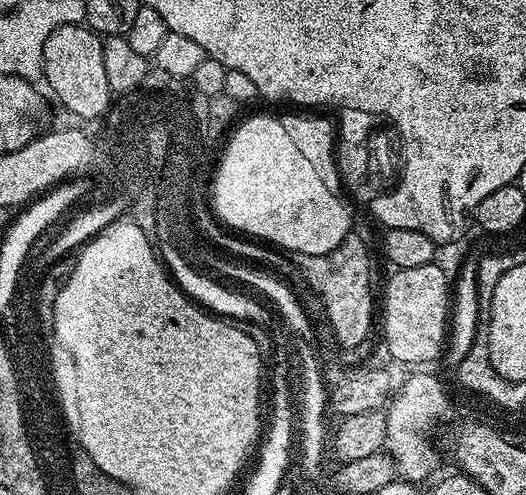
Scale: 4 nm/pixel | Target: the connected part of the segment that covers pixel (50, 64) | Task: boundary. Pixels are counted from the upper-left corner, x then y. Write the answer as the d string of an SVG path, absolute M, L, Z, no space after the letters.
M73 22L64 24L44 40L44 56L42 57L41 77L46 78L50 90L62 101L62 106L70 114L90 122L93 118L101 119L112 105L112 95L108 88L108 75L104 72L103 39L95 34L89 26Z

